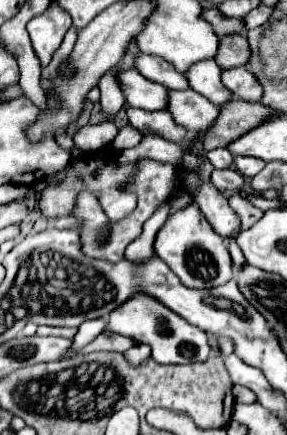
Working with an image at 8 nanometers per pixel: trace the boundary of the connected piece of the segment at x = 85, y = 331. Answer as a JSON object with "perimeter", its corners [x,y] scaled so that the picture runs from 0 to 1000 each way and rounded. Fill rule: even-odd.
{"perimeter":[[[328,733],[328,738],[293,738],[279,752],[272,752],[272,766],[258,775],[258,789],[279,798],[279,793],[300,793],[314,789],[355,756],[362,756],[362,738],[355,733]]]}

